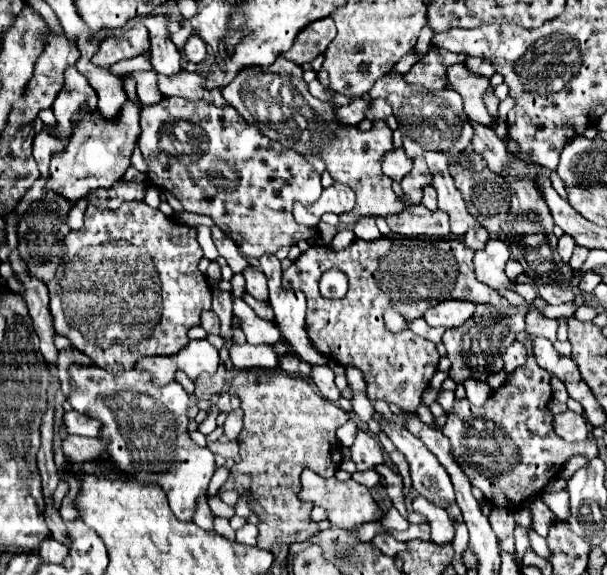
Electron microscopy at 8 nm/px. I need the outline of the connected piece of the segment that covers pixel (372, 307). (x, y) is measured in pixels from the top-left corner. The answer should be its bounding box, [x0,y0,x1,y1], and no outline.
[283,240,511,412]

